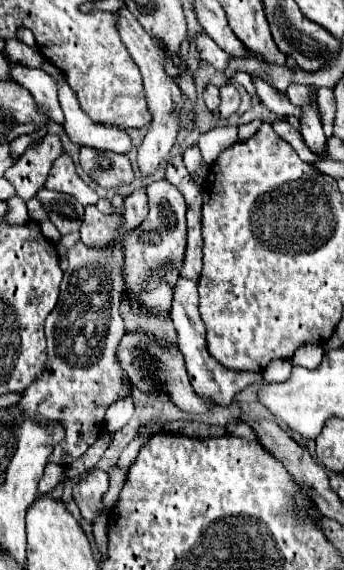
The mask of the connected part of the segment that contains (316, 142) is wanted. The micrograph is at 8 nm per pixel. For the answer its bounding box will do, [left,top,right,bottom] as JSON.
[301,87,327,155]

